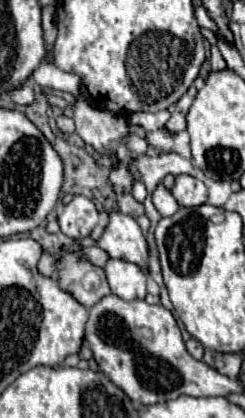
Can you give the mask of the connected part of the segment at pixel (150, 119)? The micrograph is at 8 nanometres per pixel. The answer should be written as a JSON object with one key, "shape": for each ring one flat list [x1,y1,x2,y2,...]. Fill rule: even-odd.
{"shape":[[166,109,166,111,156,111,156,113,134,113,130,115,130,121,134,125,144,127,146,131,156,131,168,121,168,117,170,117,170,111]]}

